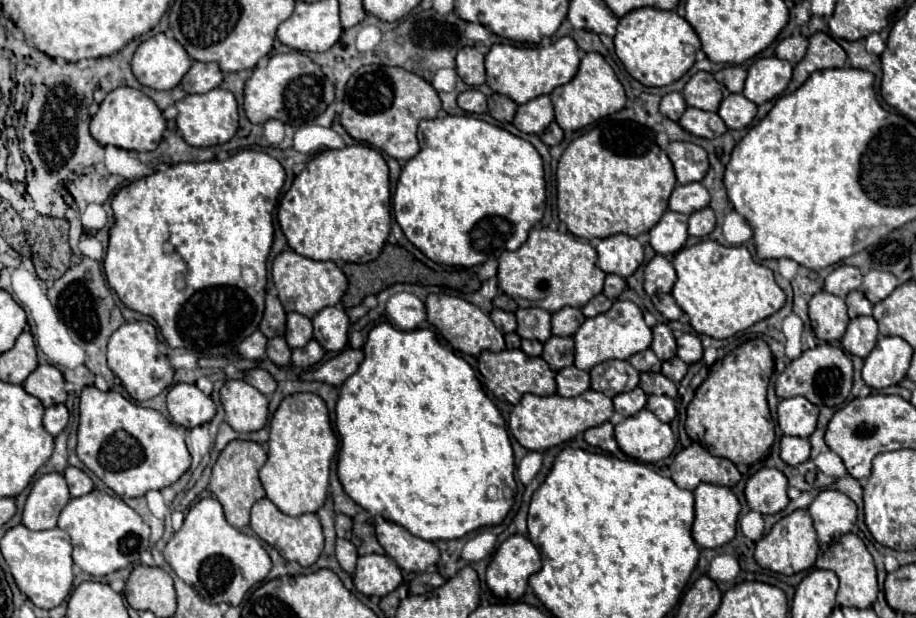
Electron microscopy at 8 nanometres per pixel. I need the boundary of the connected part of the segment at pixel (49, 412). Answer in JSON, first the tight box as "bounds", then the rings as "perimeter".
{"bounds":[43,404,69,436],"perimeter":[[[55,404],[55,406],[45,408],[43,426],[51,436],[57,436],[67,426],[67,420],[69,420],[69,412],[67,412],[65,404]]]}

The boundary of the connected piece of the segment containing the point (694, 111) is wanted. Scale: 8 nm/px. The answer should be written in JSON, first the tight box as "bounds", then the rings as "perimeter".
{"bounds":[679,108,727,138],"perimeter":[[[687,108],[679,120],[679,126],[701,138],[717,138],[727,132],[727,126],[717,112],[705,112],[699,108]]]}

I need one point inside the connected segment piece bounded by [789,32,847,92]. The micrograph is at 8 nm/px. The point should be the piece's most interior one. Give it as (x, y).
(823, 52)

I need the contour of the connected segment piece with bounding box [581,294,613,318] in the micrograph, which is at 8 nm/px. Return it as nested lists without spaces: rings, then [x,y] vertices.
[[[599,294],[599,296],[595,296],[593,300],[589,300],[589,302],[581,308],[581,312],[583,312],[583,316],[591,318],[591,316],[597,316],[597,314],[601,314],[601,312],[607,312],[607,310],[611,308],[611,304],[613,304],[613,302],[611,302],[607,296]]]

